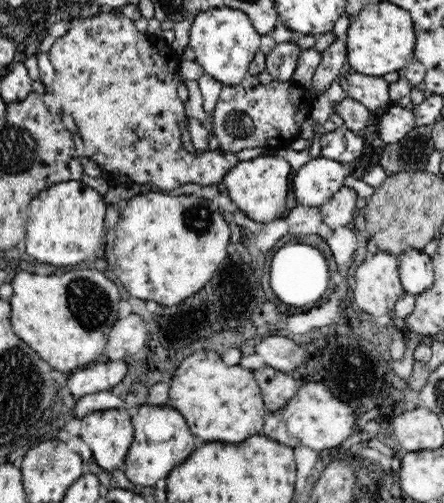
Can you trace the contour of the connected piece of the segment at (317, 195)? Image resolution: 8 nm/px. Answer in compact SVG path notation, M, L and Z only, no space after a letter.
M313 157L292 174L291 186L298 204L322 206L345 185L349 166L328 158Z

